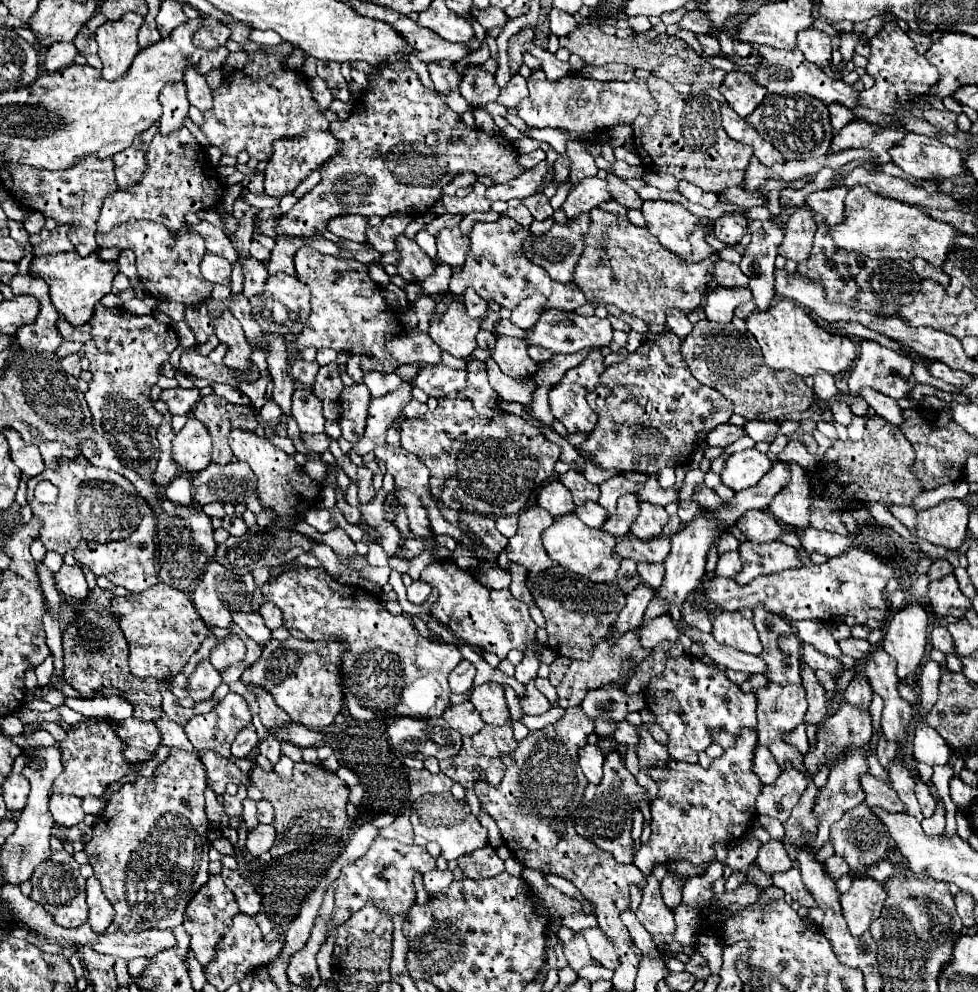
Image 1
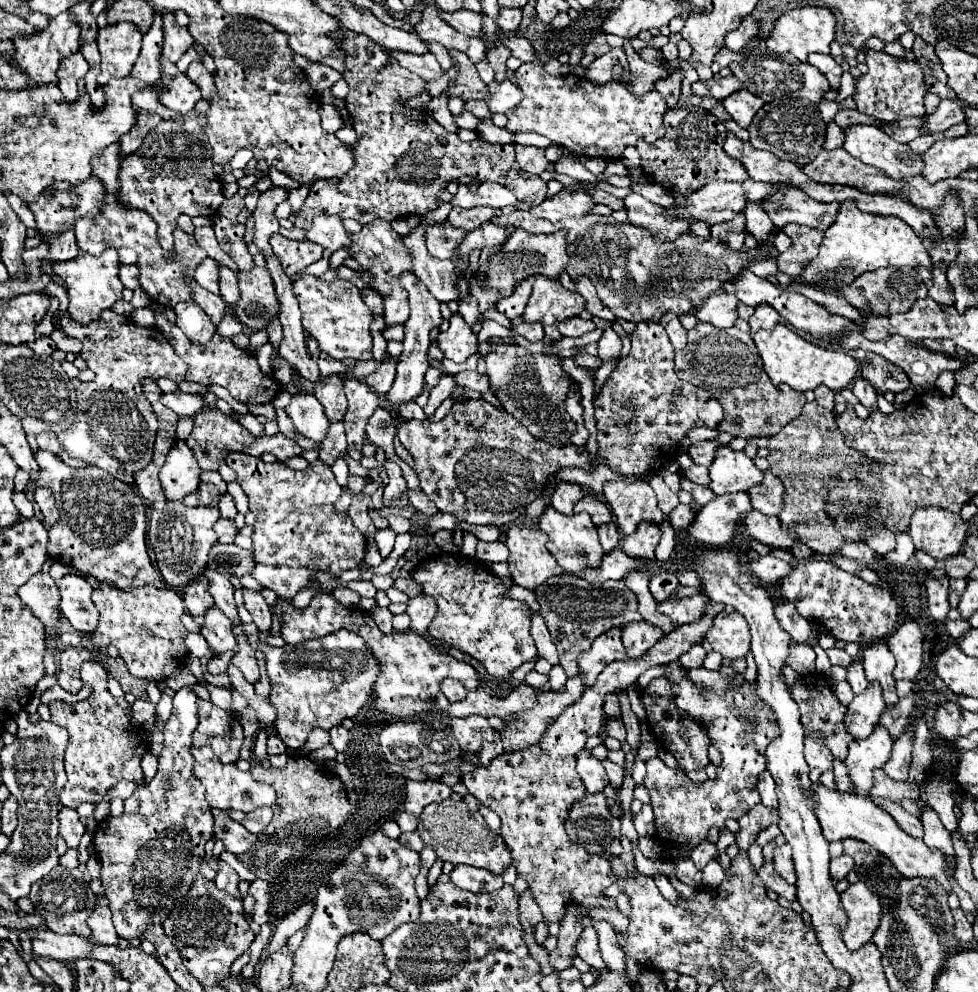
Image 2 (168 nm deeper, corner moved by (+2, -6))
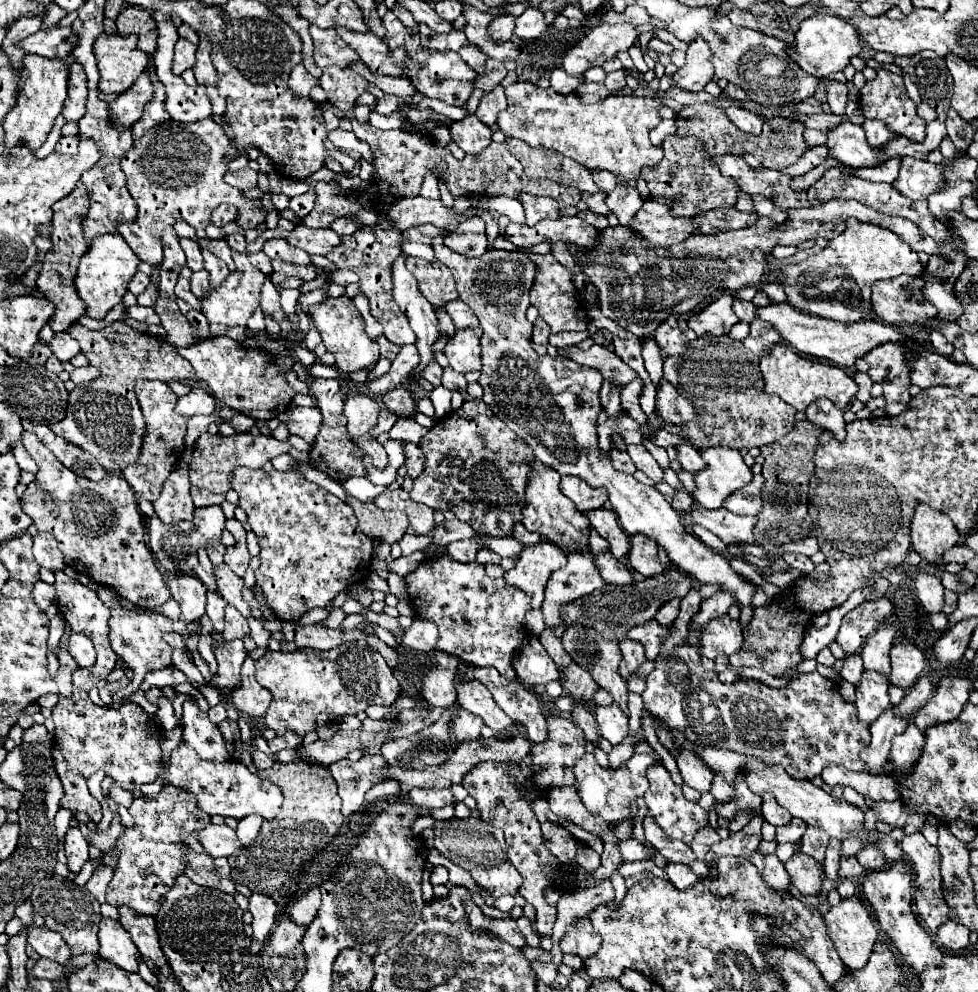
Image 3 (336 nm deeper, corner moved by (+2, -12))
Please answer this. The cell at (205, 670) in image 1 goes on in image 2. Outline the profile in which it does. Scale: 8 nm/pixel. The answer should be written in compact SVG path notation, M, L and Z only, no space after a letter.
M183 687L179 689L175 695L173 695L173 713L171 713L171 719L167 721L165 725L165 747L163 747L163 753L161 753L161 759L159 759L159 771L157 775L151 779L149 785L141 785L135 789L135 793L125 799L125 811L121 817L107 817L103 819L99 825L97 825L97 831L95 831L95 837L93 837L93 845L95 845L95 853L103 865L101 869L101 883L107 891L107 899L111 901L109 909L113 913L113 923L115 923L115 929L119 933L119 937L123 939L135 939L135 937L141 937L143 929L147 923L163 923L163 917L169 917L173 905L187 895L189 891L189 885L191 881L195 879L195 875L199 873L199 867L201 867L201 857L205 855L205 843L213 837L213 815L211 815L211 807L207 805L205 801L205 793L203 793L203 785L197 781L197 777L193 775L193 757L189 753L191 749L191 735L197 727L197 695L191 691L191 687Z

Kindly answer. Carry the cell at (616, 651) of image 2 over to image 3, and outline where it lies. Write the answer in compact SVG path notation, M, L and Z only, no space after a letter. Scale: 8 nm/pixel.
M571 663L565 669L565 691L571 697L583 699L583 701L591 701L591 697L595 695L595 691L599 689L599 683L591 677L591 671L587 667L579 667L577 663Z

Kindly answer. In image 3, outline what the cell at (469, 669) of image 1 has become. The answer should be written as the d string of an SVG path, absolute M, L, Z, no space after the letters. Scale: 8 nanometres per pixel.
M435 653L435 665L423 677L421 695L433 707L451 707L457 699L453 687L453 673L457 669L457 659L447 653Z

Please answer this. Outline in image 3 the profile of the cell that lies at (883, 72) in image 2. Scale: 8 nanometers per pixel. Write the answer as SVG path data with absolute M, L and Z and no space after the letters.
M877 69L877 77L873 81L867 81L859 91L859 103L865 119L879 119L883 121L891 131L897 135L905 135L913 141L923 141L923 131L925 131L925 121L917 115L917 105L909 95L905 93L905 85L901 75L889 73L885 69Z

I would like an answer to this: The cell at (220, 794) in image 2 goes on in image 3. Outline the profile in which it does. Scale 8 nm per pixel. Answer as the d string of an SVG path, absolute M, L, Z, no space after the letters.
M185 743L173 751L171 767L169 767L169 775L165 777L165 783L195 793L199 807L207 815L223 815L223 817L231 815L235 819L243 819L251 813L257 813L265 819L273 819L283 803L283 795L279 787L275 787L267 779L259 779L257 775L253 775L241 761L207 763L199 755L195 755L195 751L191 751L191 747L187 747Z

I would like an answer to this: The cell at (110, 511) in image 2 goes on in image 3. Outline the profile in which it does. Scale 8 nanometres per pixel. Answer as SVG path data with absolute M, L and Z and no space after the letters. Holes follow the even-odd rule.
M31 431L23 433L23 445L39 465L35 481L27 485L21 497L23 511L33 519L33 525L39 531L53 533L59 543L59 551L65 557L65 565L99 585L107 585L119 591L127 601L135 605L153 609L169 601L169 587L163 581L157 561L145 543L143 517L129 483L117 475L107 475L101 481L91 481L75 475L63 467L63 463L59 463L55 455L51 455L51 451L47 451L47 447L43 447L43 443L39 443ZM45 493L51 493L55 499L59 509L57 517L49 517L43 505L37 505Z

